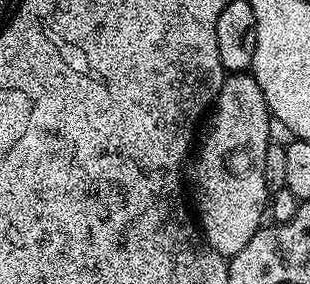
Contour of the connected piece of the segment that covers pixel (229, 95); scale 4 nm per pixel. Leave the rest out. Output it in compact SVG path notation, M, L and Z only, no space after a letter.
M231 72L224 77L223 87L215 97L210 118L211 131L208 132L199 155L197 150L193 158L195 178L199 181L199 187L195 190L195 202L193 198L193 210L197 215L197 225L203 238L222 258L229 260L234 254L241 252L241 248L245 248L249 240L253 240L259 227L264 225L265 215L269 210L269 195L265 188L263 169L265 152L273 142L273 119L265 100L265 92L261 92L261 84L257 84L254 74L250 72Z

